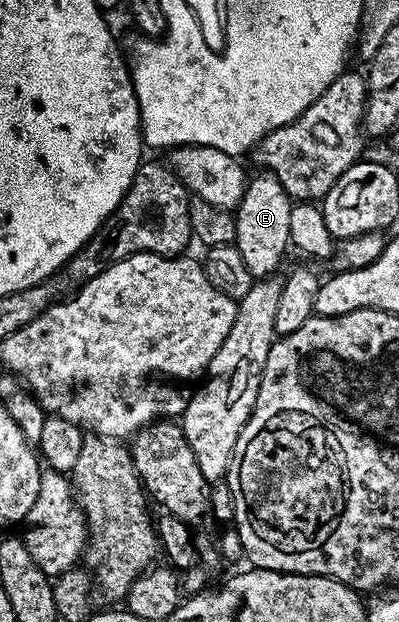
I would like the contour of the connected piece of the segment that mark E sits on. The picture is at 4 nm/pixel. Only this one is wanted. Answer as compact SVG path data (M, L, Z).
M259 171L247 182L247 190L241 199L239 208L234 210L235 243L239 249L245 267L249 267L252 278L270 277L283 261L287 249L291 245L289 235L289 219L293 208L293 199L281 187L279 180L272 173Z

